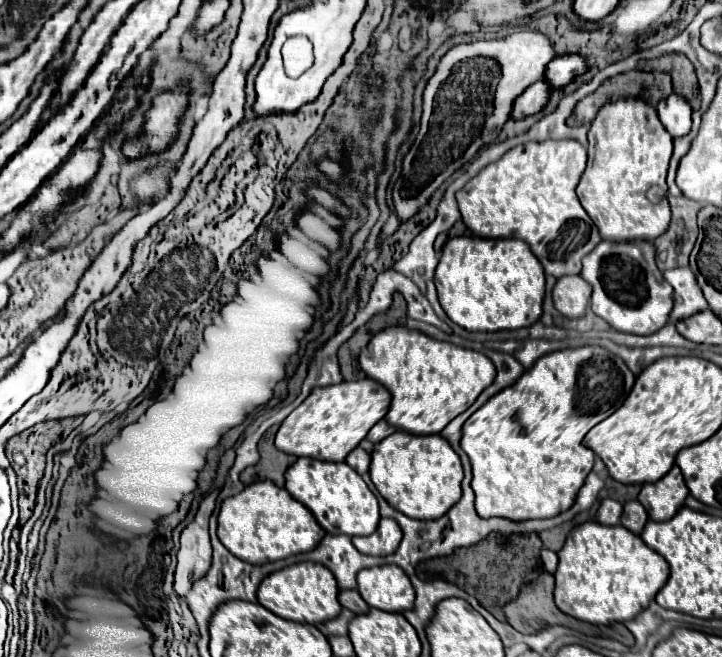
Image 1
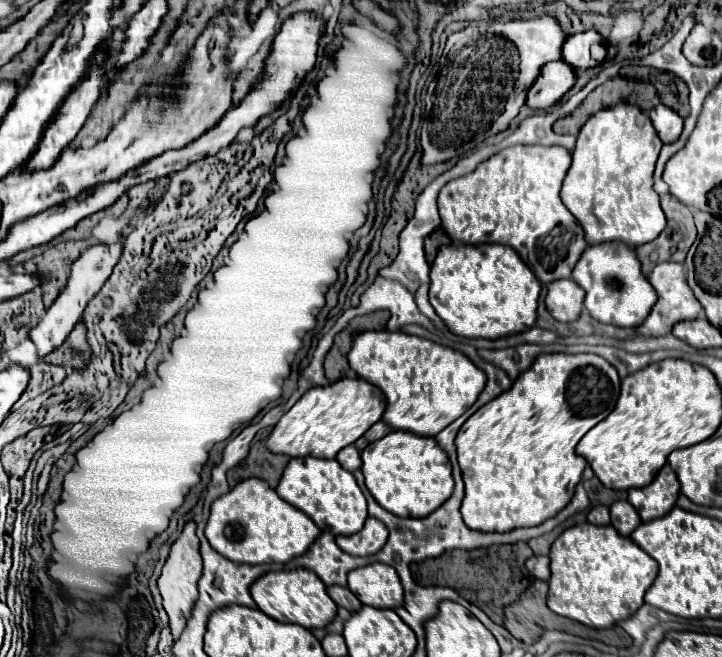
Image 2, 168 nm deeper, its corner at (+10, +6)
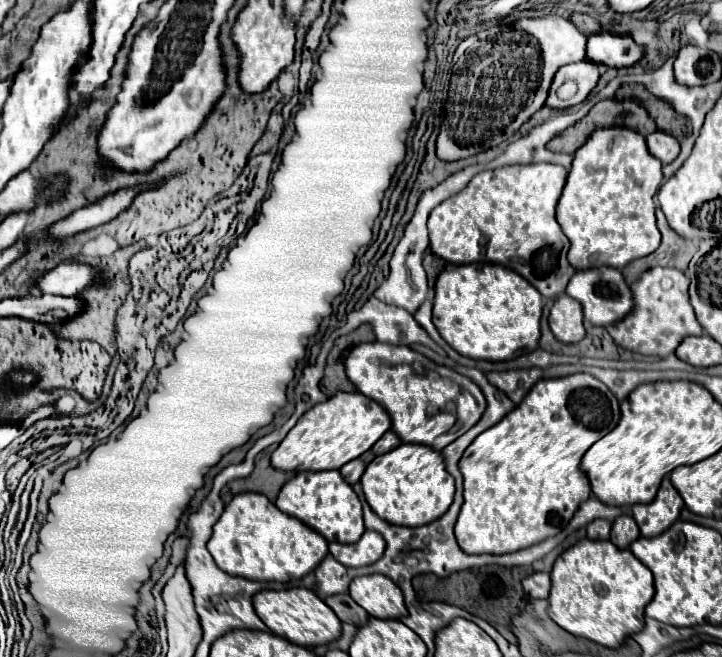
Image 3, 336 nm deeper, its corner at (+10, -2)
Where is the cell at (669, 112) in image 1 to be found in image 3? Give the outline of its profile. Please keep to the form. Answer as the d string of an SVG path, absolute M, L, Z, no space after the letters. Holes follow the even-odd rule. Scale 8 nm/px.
M656 130L654 134L646 136L646 142L648 142L648 152L654 158L658 158L662 164L670 164L672 160L676 160L676 156L680 152L678 140L662 130Z

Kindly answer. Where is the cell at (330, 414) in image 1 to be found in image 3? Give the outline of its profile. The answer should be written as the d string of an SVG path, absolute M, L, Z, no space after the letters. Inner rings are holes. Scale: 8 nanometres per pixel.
M338 392L330 400L310 408L288 432L272 454L272 466L278 470L338 470L342 464L362 456L390 430L390 416L374 400L360 392Z

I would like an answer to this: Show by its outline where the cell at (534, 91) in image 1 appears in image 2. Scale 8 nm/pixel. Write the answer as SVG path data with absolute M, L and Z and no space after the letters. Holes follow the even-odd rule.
M548 62L540 76L536 78L536 84L528 88L526 106L530 108L550 108L554 102L558 102L574 84L574 68L566 62Z

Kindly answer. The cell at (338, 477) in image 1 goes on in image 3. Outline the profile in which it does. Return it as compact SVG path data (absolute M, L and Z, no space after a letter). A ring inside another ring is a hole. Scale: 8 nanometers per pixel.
M338 470L326 472L300 472L296 478L288 480L278 494L276 506L288 514L310 526L312 530L320 532L328 542L340 544L354 544L364 534L364 520L362 520L362 504L352 490L344 482Z

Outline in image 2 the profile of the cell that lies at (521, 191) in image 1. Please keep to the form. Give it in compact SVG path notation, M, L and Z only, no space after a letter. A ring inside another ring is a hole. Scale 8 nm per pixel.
M516 144L482 162L474 172L448 182L438 196L442 228L452 240L464 244L496 242L516 248L520 258L538 278L570 278L574 264L588 246L584 230L560 200L562 180L570 168L572 154L562 146L524 146Z

